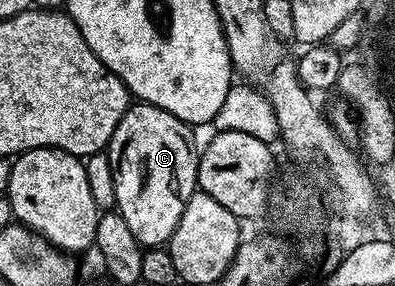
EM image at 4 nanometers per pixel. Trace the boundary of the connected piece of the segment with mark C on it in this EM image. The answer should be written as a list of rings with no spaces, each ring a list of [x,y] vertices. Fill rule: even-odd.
[[[135,102],[128,107],[121,122],[117,122],[117,130],[113,130],[113,138],[107,144],[105,153],[112,166],[113,186],[116,187],[115,208],[125,218],[129,230],[133,230],[133,238],[137,238],[144,249],[158,248],[170,241],[173,230],[177,230],[177,222],[181,222],[181,214],[185,214],[189,198],[197,191],[199,152],[191,132],[194,132],[192,125],[173,114],[152,104]]]

